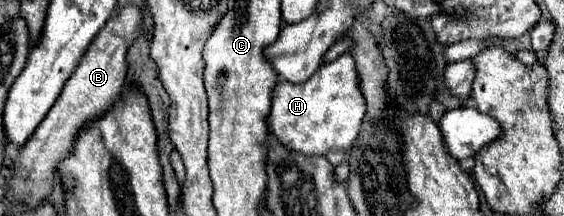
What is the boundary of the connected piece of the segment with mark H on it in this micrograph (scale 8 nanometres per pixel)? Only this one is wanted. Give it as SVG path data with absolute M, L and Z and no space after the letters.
M344 52L334 62L320 66L320 70L302 84L278 82L268 126L284 148L304 156L326 156L330 150L344 152L352 146L360 134L364 114L366 102L358 88L356 64L352 54Z

